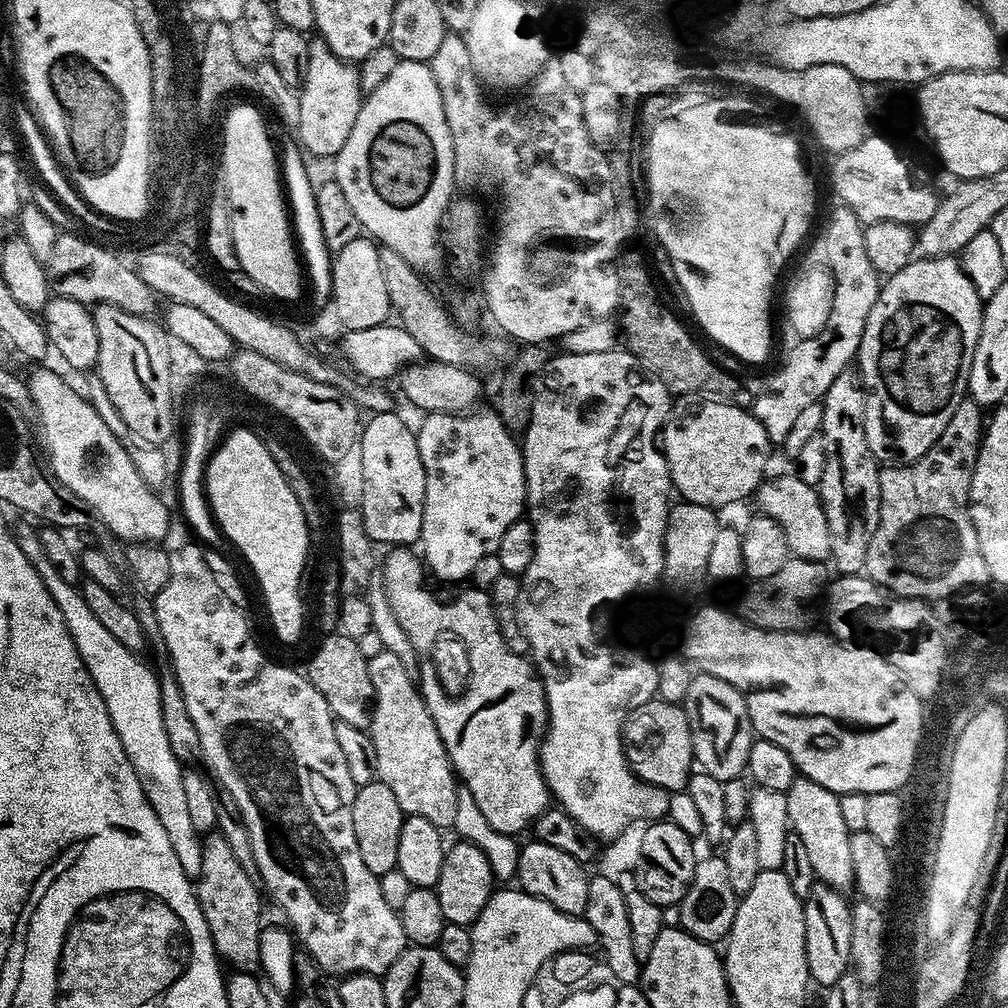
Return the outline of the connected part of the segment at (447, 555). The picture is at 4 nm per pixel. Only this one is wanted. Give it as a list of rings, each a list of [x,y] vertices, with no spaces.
[[[473,410],[467,414],[451,416],[450,414],[438,414],[437,412],[427,413],[423,417],[420,428],[416,432],[418,442],[418,454],[422,458],[422,470],[426,470],[426,498],[424,499],[424,509],[422,510],[422,530],[420,531],[419,547],[424,547],[422,560],[427,571],[432,572],[440,580],[468,580],[473,575],[478,562],[486,555],[495,553],[498,550],[498,542],[502,542],[502,534],[506,534],[509,526],[514,526],[514,522],[521,519],[526,512],[526,501],[528,491],[526,490],[526,474],[524,473],[524,453],[517,437],[508,431],[495,411],[480,412]]]

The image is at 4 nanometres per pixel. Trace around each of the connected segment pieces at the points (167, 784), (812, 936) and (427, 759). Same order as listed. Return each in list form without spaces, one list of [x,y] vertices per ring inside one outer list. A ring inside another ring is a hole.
[[[76,588],[72,596],[56,596],[56,592],[48,592],[54,598],[55,605],[62,612],[63,621],[66,622],[67,632],[74,639],[75,648],[95,684],[95,688],[102,694],[103,701],[106,702],[107,713],[110,714],[111,724],[115,728],[127,756],[130,758],[131,765],[134,766],[138,774],[140,785],[155,812],[155,816],[162,822],[166,836],[170,839],[170,844],[174,849],[174,854],[178,857],[178,864],[182,872],[186,874],[188,880],[197,881],[202,872],[202,848],[203,841],[199,832],[194,830],[191,825],[190,814],[187,811],[186,793],[183,791],[182,778],[184,768],[181,761],[172,753],[169,746],[169,739],[166,737],[165,726],[162,723],[161,710],[161,690],[157,673],[152,671],[140,660],[137,653],[129,649],[114,638],[114,634],[103,626],[90,611],[90,606],[86,605],[85,598]]]
[[[817,886],[813,888],[812,893],[809,896],[803,897],[802,903],[804,906],[804,925],[806,926],[806,966],[808,967],[808,974],[813,985],[821,984],[824,990],[831,988],[834,982],[838,982],[838,978],[842,978],[849,971],[850,965],[852,963],[850,954],[850,926],[851,926],[851,914],[852,909],[850,907],[849,901],[844,901],[846,899],[845,893],[836,892],[834,889],[827,886]]]
[[[385,650],[368,657],[368,669],[374,693],[370,735],[376,755],[376,779],[394,790],[394,798],[398,798],[398,806],[402,806],[405,814],[426,818],[426,822],[434,822],[434,826],[441,830],[447,830],[448,827],[451,829],[458,814],[458,777],[452,770],[442,738],[434,726],[434,718],[430,718],[430,710],[426,710],[409,665],[408,668],[404,665],[404,660],[398,653]]]

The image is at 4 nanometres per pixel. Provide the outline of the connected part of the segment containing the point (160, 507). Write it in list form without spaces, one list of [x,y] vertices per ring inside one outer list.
[[[46,366],[33,367],[36,369],[27,373],[26,379],[30,398],[36,403],[35,419],[40,420],[40,436],[48,451],[51,475],[89,504],[94,515],[120,541],[128,544],[163,541],[168,532],[168,508],[156,497],[157,489],[138,474],[138,466],[130,462],[130,454],[114,438],[110,426],[102,422],[102,414],[94,410],[92,403],[64,384],[58,373],[42,367]]]

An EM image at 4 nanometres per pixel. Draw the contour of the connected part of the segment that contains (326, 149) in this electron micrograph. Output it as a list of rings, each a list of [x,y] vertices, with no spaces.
[[[313,39],[306,78],[298,93],[301,110],[294,132],[300,135],[299,147],[309,157],[335,158],[338,150],[346,146],[346,138],[350,138],[350,130],[354,130],[354,118],[358,118],[362,103],[359,71],[349,61],[338,58],[338,54],[334,54],[324,40]]]

